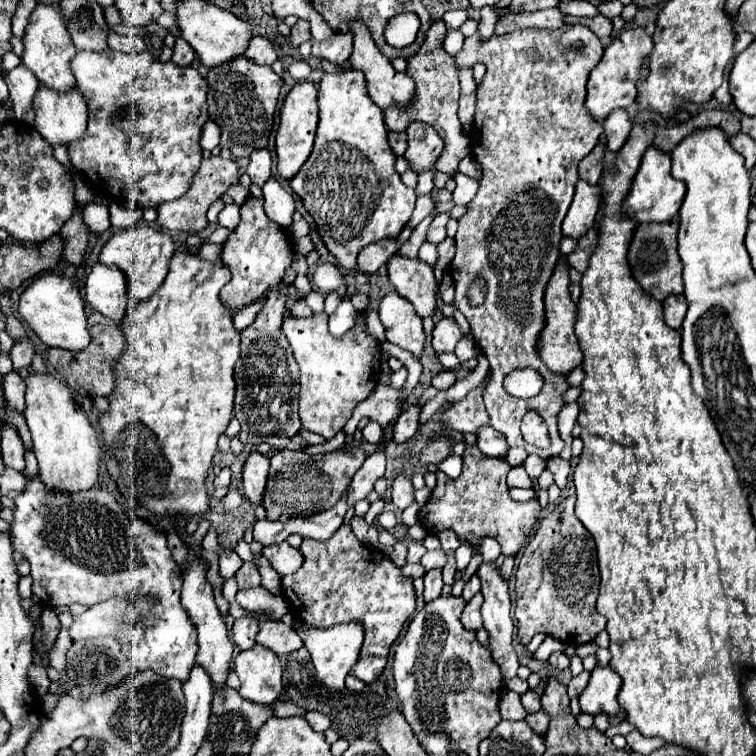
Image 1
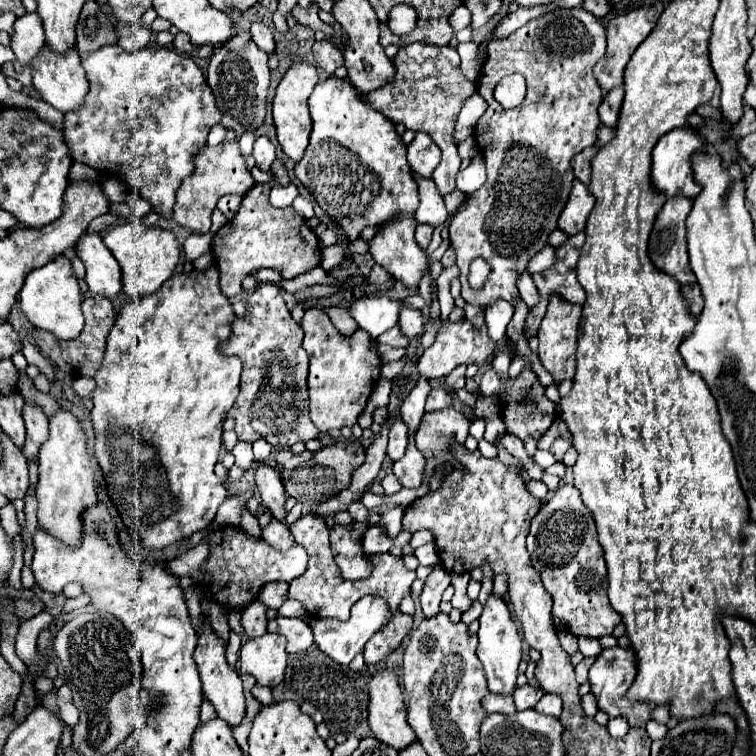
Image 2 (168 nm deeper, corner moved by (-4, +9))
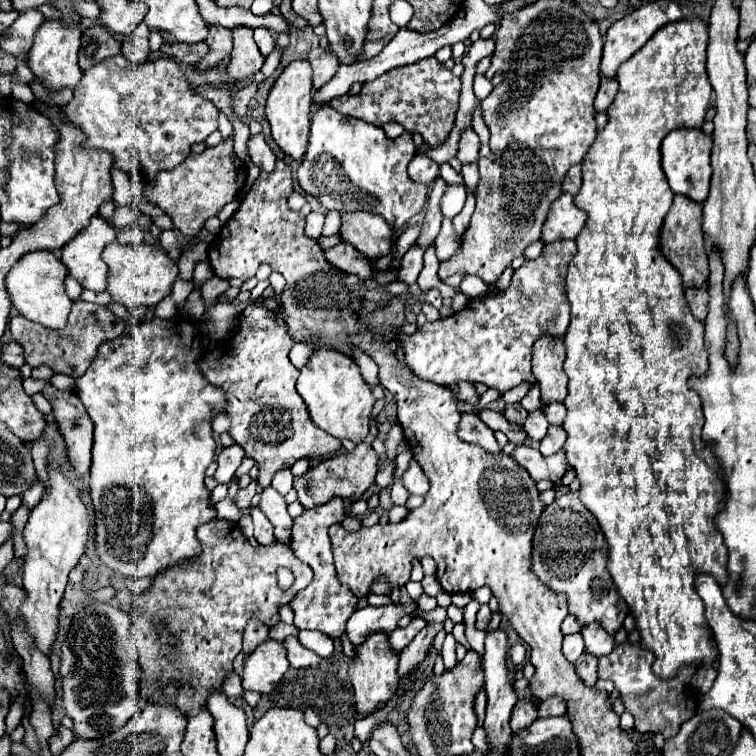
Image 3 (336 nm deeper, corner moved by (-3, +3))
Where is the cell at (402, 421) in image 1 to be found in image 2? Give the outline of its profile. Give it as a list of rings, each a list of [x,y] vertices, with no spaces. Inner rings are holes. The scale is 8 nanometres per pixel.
[[[397,420],[389,428],[387,456],[391,458],[391,462],[397,462],[405,454],[405,446],[407,446],[407,424],[401,422],[401,420]]]

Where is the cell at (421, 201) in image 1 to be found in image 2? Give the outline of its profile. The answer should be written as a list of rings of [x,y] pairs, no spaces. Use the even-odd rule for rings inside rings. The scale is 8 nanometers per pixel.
[[[419,132],[407,148],[407,160],[413,172],[421,174],[423,178],[429,178],[431,172],[441,162],[441,150],[437,148],[437,144],[433,144],[433,140],[425,132]]]

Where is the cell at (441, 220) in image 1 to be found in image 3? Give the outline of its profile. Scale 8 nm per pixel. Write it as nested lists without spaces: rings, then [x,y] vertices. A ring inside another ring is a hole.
[[[414,244],[414,246],[404,254],[404,258],[402,258],[402,262],[400,262],[402,270],[400,270],[398,280],[402,280],[402,282],[414,286],[416,280],[418,280],[420,270],[422,270],[422,256],[424,256],[424,250],[420,250],[420,248]]]

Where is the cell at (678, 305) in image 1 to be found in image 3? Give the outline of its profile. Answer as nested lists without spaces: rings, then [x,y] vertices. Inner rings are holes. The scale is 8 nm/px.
[[[688,288],[684,292],[684,296],[688,300],[688,306],[690,306],[694,318],[704,322],[706,312],[708,312],[708,292],[706,292],[706,288]]]

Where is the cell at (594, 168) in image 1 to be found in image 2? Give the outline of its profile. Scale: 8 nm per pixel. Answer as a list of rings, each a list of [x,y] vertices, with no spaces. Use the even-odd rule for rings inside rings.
[[[591,146],[591,148],[585,148],[583,152],[579,152],[577,156],[573,156],[571,160],[571,166],[573,166],[573,174],[579,182],[583,184],[589,184],[589,176],[591,176],[591,158],[595,156],[597,148]]]

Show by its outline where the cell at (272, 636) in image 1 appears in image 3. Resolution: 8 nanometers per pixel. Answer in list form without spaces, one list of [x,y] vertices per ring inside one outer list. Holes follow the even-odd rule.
[[[288,636],[284,640],[284,646],[288,650],[288,662],[294,668],[308,668],[320,662],[320,656],[314,650],[308,650],[306,646],[302,646],[296,636]]]

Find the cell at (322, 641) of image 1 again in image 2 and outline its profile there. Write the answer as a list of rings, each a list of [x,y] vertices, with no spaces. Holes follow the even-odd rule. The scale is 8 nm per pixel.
[[[363,596],[361,600],[355,602],[353,606],[353,614],[347,622],[341,622],[341,620],[311,620],[311,628],[313,628],[313,634],[315,634],[315,644],[319,646],[321,652],[325,652],[329,658],[333,658],[335,662],[347,666],[355,654],[363,652],[367,640],[379,632],[385,624],[389,624],[391,620],[391,610],[389,606],[385,604],[383,598],[379,596]]]

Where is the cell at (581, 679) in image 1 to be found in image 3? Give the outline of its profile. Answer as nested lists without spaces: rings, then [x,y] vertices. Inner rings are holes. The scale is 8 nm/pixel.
[[[582,656],[580,662],[576,664],[576,674],[588,684],[588,686],[594,686],[598,676],[596,676],[596,666],[598,666],[598,658],[594,656]]]

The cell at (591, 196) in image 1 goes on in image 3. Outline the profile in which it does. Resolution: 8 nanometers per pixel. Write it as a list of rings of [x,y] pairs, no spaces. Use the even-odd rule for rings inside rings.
[[[562,192],[560,198],[552,204],[546,224],[542,228],[542,240],[556,242],[556,240],[574,240],[586,222],[584,210],[574,204],[574,196]]]

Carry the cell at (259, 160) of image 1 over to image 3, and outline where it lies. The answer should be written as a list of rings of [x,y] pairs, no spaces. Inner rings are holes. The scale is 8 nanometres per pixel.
[[[262,134],[250,138],[250,142],[248,142],[248,150],[250,150],[250,158],[252,158],[252,162],[254,162],[260,170],[264,170],[264,172],[272,172],[272,170],[274,170],[276,156],[274,156],[274,152],[270,150],[270,146],[266,144],[266,140],[264,140]]]

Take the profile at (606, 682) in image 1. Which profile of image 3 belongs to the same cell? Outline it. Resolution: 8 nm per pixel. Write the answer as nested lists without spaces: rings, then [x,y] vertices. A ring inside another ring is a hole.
[[[624,642],[616,646],[608,656],[600,658],[598,678],[610,679],[614,682],[614,688],[620,692],[620,700],[626,712],[634,716],[636,730],[640,734],[652,730],[652,732],[662,732],[664,738],[672,738],[680,730],[682,722],[692,718],[696,712],[696,704],[692,702],[690,696],[686,696],[686,688],[684,688],[690,678],[690,670],[682,668],[678,678],[666,682],[654,676],[652,662],[654,662],[654,654],[650,654],[650,650],[642,650],[638,644],[632,646]]]

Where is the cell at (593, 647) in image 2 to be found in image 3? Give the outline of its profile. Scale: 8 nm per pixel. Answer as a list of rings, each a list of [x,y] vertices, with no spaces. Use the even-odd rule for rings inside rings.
[[[598,622],[584,626],[580,630],[580,634],[582,634],[584,644],[586,644],[584,652],[590,654],[590,656],[596,656],[596,658],[608,656],[612,652],[612,648],[614,648],[614,638],[608,636],[606,630]]]

